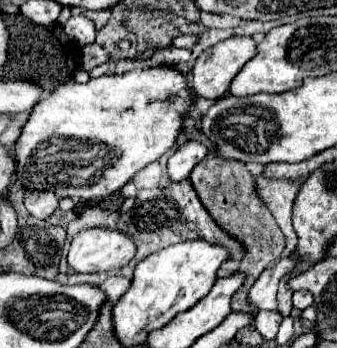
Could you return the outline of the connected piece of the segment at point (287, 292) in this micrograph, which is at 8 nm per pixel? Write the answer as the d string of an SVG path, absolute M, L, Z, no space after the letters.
M293 272L291 276L287 276L287 278L283 278L283 282L279 284L279 294L277 294L277 304L279 304L279 314L283 316L283 318L287 318L289 314L291 314L291 310L293 310L293 302L291 302L291 296L293 296L293 290L287 286L287 280L289 278L293 278L297 272Z

